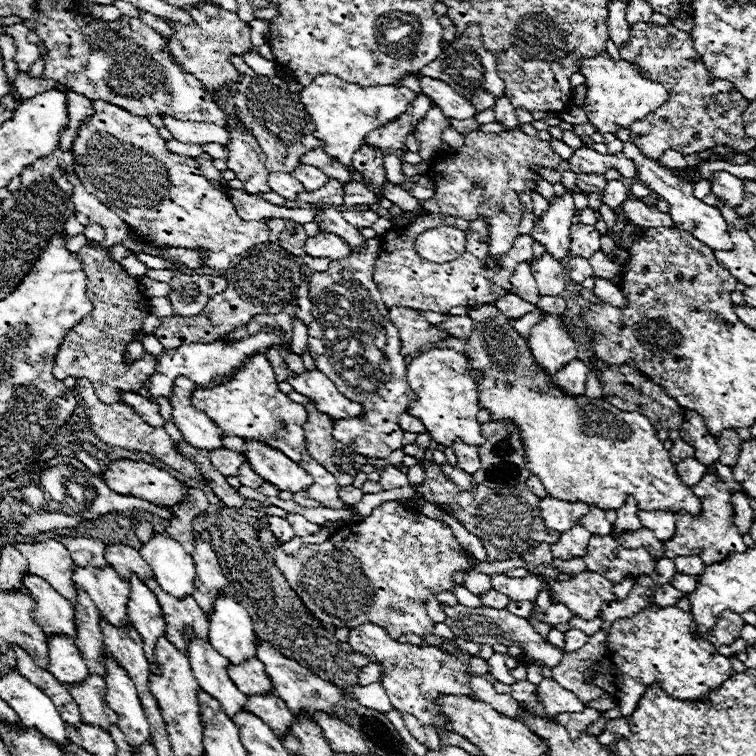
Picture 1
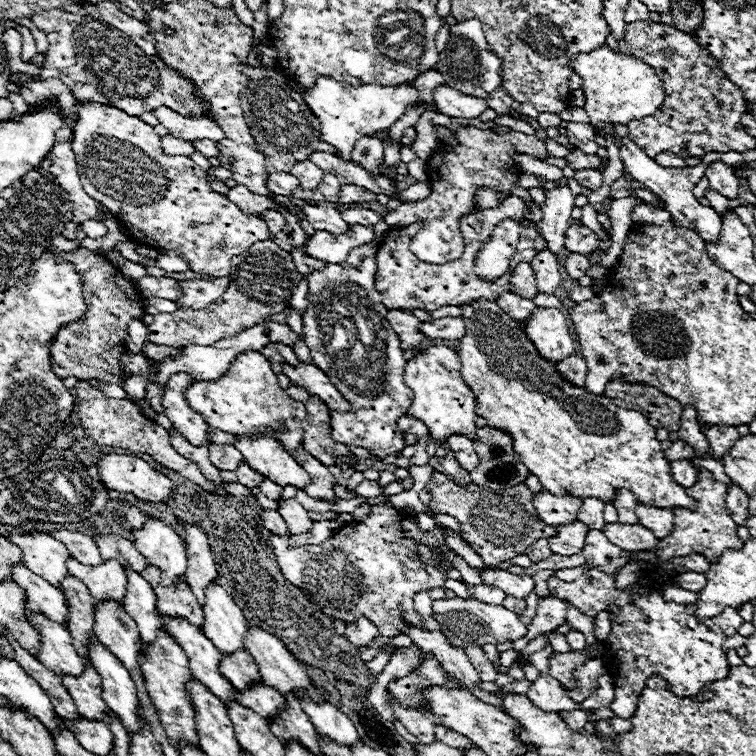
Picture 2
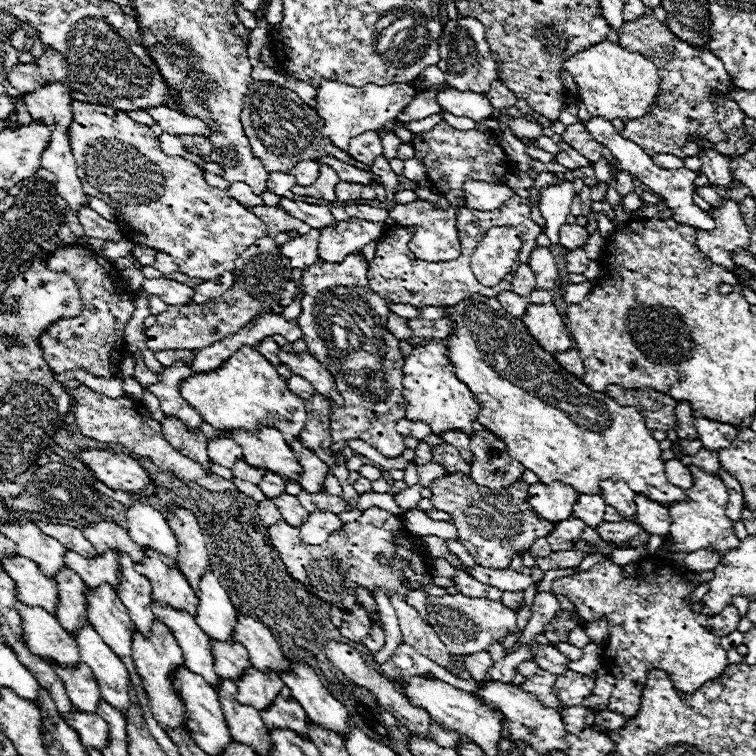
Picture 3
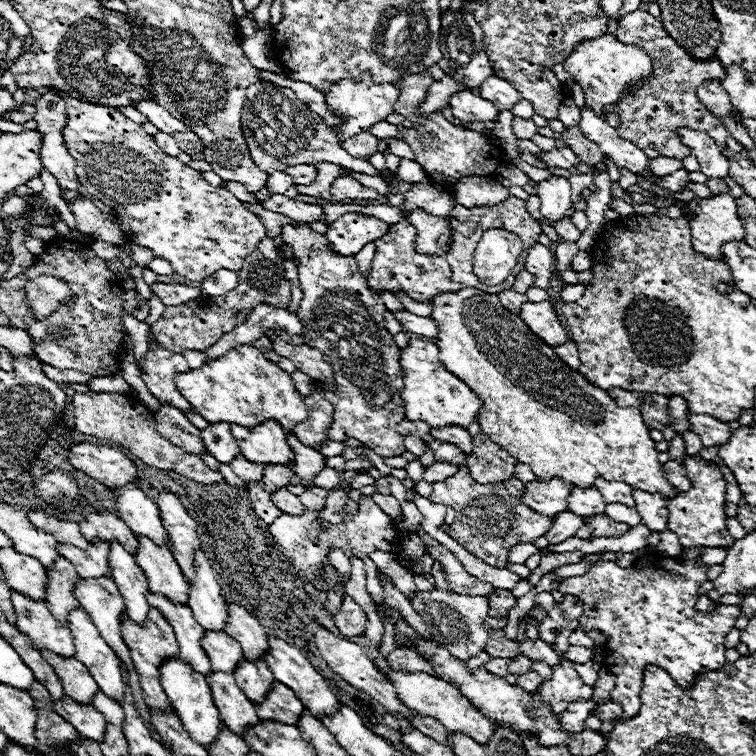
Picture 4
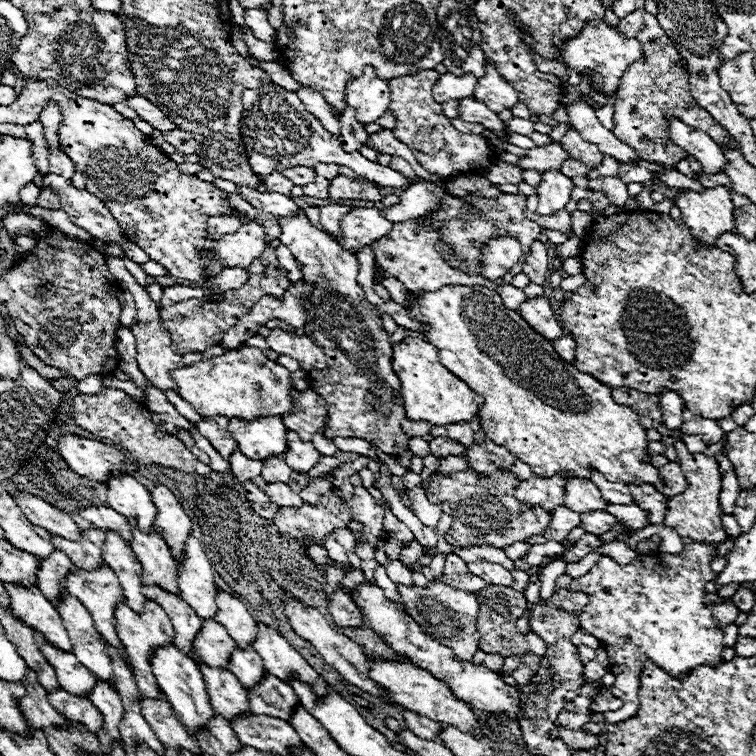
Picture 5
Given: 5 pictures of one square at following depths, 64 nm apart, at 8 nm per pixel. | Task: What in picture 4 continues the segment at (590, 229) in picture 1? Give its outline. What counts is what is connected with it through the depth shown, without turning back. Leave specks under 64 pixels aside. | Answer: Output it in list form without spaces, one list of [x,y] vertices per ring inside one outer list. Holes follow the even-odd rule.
[[[562,218],[560,222],[554,224],[554,228],[556,228],[556,234],[562,238],[560,242],[574,244],[574,242],[578,242],[580,236],[582,236],[582,232],[580,232],[572,222],[570,222],[570,218]]]

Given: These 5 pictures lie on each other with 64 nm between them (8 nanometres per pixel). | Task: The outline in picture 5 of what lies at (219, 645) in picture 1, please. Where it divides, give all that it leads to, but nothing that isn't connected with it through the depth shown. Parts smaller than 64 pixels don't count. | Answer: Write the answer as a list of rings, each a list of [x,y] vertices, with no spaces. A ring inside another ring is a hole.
[[[190,536],[186,544],[188,558],[184,564],[178,564],[180,568],[180,590],[182,598],[196,608],[196,614],[202,620],[214,620],[216,618],[216,584],[214,584],[214,570],[200,546],[200,542]]]

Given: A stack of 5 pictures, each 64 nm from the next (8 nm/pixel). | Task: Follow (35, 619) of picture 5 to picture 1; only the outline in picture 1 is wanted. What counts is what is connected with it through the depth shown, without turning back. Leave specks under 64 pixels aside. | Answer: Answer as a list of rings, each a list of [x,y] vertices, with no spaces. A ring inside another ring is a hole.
[[[52,636],[48,638],[48,646],[50,646],[48,672],[52,672],[52,676],[56,676],[60,684],[78,684],[90,674],[78,648],[68,638]]]

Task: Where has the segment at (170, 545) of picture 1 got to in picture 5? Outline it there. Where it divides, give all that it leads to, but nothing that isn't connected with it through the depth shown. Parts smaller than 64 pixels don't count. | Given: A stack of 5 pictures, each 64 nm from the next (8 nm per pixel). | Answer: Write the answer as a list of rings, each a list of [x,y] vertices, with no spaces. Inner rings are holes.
[[[130,474],[108,480],[108,506],[116,508],[116,512],[120,512],[122,516],[128,516],[130,522],[134,520],[140,532],[156,530],[156,506],[152,502],[152,496]]]

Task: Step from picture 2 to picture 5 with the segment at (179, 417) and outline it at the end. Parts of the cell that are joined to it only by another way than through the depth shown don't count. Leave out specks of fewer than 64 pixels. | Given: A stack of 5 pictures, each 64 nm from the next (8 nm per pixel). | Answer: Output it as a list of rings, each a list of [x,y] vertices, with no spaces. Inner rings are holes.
[[[106,258],[106,264],[108,264],[108,270],[112,272],[112,276],[118,280],[120,288],[122,288],[122,290],[130,290],[132,296],[134,296],[134,300],[136,300],[138,324],[134,326],[134,336],[136,336],[136,342],[138,342],[138,368],[140,368],[140,372],[146,376],[146,380],[148,380],[154,388],[160,388],[162,392],[164,392],[164,390],[176,392],[176,382],[172,380],[170,370],[184,368],[186,364],[184,364],[182,356],[176,354],[176,352],[170,348],[170,336],[168,336],[166,328],[162,326],[162,320],[160,320],[160,314],[158,314],[156,304],[152,302],[152,298],[148,296],[148,292],[146,292],[142,286],[138,286],[138,282],[130,276],[130,272],[126,270],[122,258]]]

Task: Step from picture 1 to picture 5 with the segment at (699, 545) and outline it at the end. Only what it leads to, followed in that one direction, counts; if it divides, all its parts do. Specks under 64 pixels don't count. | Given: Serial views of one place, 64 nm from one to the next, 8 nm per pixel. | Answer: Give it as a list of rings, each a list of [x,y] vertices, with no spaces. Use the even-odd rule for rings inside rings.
[[[676,442],[674,448],[680,458],[678,464],[680,468],[684,468],[684,476],[688,476],[688,492],[684,492],[684,496],[672,496],[672,500],[668,500],[668,514],[666,514],[664,524],[676,530],[684,538],[684,544],[726,542],[728,534],[724,532],[724,526],[720,520],[722,508],[720,508],[718,498],[720,498],[720,488],[722,488],[722,476],[718,472],[718,462],[704,454],[690,454],[684,442]]]

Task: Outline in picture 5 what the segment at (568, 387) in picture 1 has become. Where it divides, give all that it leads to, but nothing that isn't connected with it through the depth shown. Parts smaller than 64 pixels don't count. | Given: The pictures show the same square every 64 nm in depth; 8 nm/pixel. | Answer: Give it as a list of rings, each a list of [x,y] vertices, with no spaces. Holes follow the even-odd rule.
[[[564,336],[564,338],[560,338],[560,340],[554,340],[552,342],[552,346],[556,348],[556,352],[558,352],[558,356],[562,358],[562,360],[568,360],[570,364],[574,364],[574,352],[576,352],[576,342],[572,340],[572,336]]]

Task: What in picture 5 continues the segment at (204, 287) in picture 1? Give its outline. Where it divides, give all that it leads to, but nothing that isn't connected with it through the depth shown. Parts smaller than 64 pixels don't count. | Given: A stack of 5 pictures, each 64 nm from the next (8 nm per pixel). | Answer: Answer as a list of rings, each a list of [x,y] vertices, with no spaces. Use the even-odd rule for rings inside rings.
[[[224,268],[216,276],[210,276],[204,286],[214,294],[222,294],[226,290],[236,290],[248,280],[248,270],[244,268]]]

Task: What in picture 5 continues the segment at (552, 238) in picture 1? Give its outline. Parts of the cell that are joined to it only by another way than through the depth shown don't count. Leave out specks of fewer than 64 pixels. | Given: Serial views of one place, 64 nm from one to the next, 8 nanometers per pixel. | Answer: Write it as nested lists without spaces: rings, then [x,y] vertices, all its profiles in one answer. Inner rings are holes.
[[[558,170],[542,172],[542,182],[536,186],[536,194],[540,198],[538,212],[548,216],[548,214],[556,214],[564,210],[566,204],[570,202],[572,188],[574,188],[572,180],[564,176],[562,172]]]

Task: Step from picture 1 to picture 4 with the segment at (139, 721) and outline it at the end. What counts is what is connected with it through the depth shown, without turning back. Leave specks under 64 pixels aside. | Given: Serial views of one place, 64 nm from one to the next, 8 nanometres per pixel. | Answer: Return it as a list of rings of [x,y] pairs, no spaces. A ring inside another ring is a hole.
[[[78,608],[70,614],[70,632],[76,646],[76,660],[80,660],[90,672],[100,690],[112,700],[122,700],[126,682],[122,678],[120,660],[114,650],[102,640],[88,614]]]

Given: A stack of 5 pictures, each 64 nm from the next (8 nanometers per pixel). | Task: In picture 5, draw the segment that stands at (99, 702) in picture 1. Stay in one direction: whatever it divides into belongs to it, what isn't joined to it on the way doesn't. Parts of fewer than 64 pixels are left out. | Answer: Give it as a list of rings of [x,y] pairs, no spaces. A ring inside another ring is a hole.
[[[36,634],[36,644],[40,644],[40,652],[48,656],[52,668],[56,668],[60,688],[68,688],[68,692],[76,692],[76,696],[88,696],[88,692],[96,684],[94,674],[88,668],[84,668],[72,652],[62,652],[50,646],[44,640],[44,636]]]

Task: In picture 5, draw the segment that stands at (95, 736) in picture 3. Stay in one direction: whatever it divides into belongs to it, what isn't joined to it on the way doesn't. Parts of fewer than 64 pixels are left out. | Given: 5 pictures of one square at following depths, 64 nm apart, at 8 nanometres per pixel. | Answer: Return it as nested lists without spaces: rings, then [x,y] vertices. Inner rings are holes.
[[[60,688],[58,692],[48,692],[48,700],[68,722],[82,724],[92,734],[96,734],[104,726],[100,712],[96,710],[96,706],[88,698],[72,696]]]

